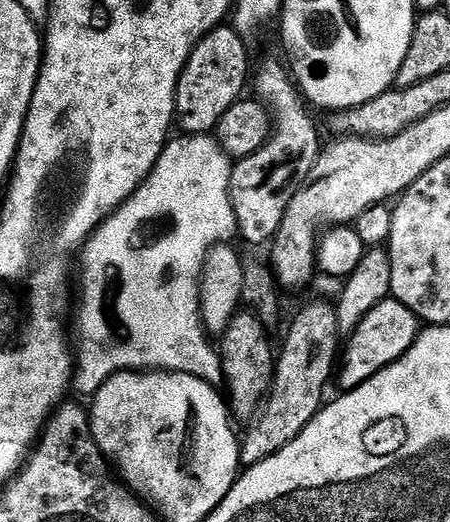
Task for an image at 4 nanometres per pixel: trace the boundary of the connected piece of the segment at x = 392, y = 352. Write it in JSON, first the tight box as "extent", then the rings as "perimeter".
{"extent":[339,295,423,390],"perimeter":[[[390,295],[379,302],[352,330],[353,338],[349,341],[349,350],[346,351],[345,357],[343,353],[344,366],[339,371],[339,385],[342,390],[359,387],[376,375],[377,367],[383,367],[383,363],[395,363],[417,341],[423,322],[417,318],[417,313],[411,306],[404,305],[395,298],[396,296]]]}

